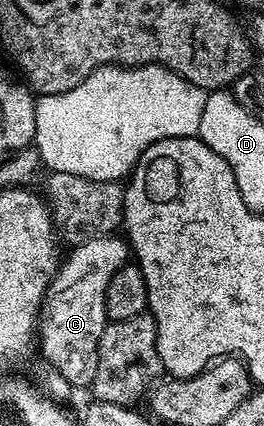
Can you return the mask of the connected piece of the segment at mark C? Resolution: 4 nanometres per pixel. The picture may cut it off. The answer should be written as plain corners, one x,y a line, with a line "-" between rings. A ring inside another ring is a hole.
109,234
107,236
95,236
86,242
75,245
71,249
72,252
63,257
60,267
57,269
56,276
52,279
48,292
44,295
44,306
40,310
40,318
38,321
38,352
44,355
44,360
51,366
54,371
62,378
66,378
66,382
73,389
84,388
84,390
91,389
94,382
94,374
98,374
98,342
102,338
102,330
110,323
108,315
106,314
106,286
110,286
110,278
114,278
114,274
118,274
118,270
122,270
122,266
126,266
130,262
130,249
127,239
120,234

